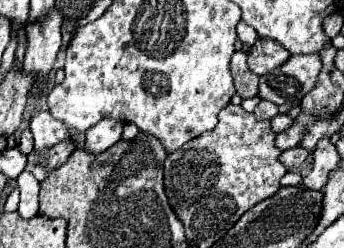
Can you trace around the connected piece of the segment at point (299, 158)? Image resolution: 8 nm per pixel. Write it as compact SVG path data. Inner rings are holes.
M297 146L297 148L285 150L285 152L281 154L281 162L283 162L289 170L293 170L293 168L301 168L301 166L305 164L305 160L307 160L309 154L311 154L311 150Z

